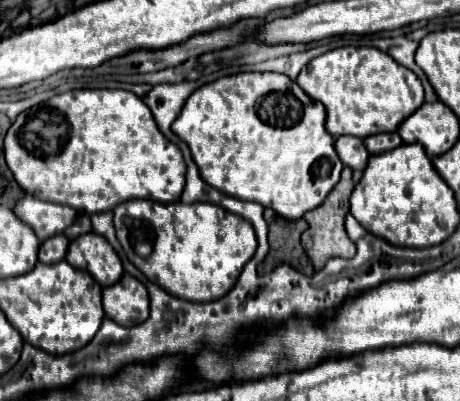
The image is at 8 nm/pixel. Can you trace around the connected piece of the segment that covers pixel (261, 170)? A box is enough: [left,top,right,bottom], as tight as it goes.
[172,71,342,219]

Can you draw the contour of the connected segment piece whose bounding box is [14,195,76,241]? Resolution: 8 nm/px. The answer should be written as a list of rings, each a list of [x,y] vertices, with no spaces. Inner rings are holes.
[[[32,195],[22,197],[16,203],[14,213],[16,213],[18,219],[28,223],[36,231],[40,241],[62,233],[76,219],[76,211],[72,211],[72,207],[40,201],[40,199],[32,197]]]

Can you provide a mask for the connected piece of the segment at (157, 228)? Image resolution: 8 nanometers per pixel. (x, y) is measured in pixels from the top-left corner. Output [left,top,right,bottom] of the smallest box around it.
[114,199,256,301]

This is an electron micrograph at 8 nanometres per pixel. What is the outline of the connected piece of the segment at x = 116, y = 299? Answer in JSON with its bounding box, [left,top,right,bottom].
[102,275,150,327]

